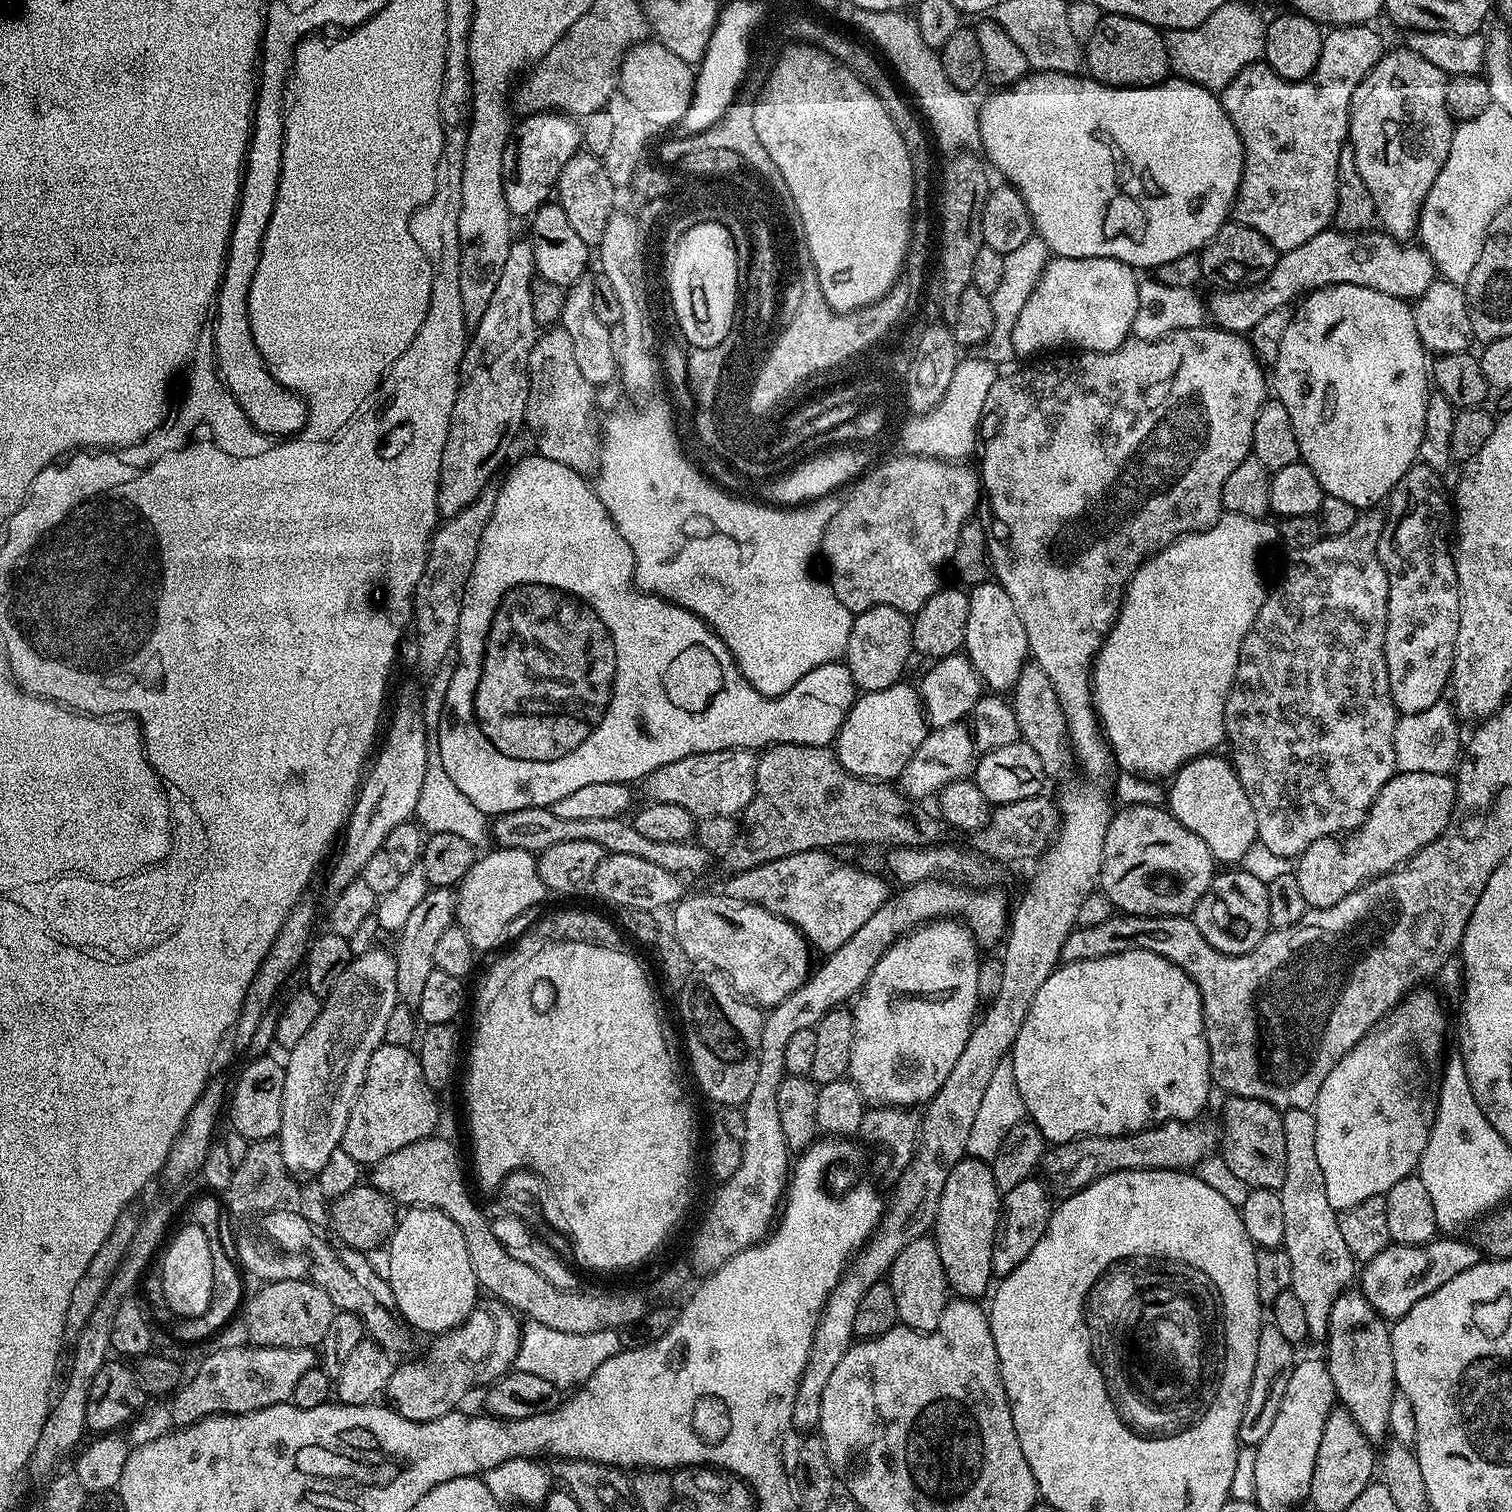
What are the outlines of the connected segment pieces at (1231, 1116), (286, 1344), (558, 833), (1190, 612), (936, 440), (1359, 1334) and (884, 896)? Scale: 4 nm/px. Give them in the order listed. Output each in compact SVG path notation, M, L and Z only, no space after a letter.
M1229 1095L1227 1099L1224 1104L1224 1149L1222 1149L1226 1166L1230 1166L1231 1172L1242 1178L1242 1182L1246 1182L1249 1189L1279 1190L1286 1178L1286 1130L1282 1130L1284 1117L1281 1109L1258 1098Z
M273 1280L261 1283L259 1287L252 1297L247 1297L242 1308L244 1324L252 1339L249 1341L255 1347L315 1349L323 1342L326 1330L338 1311L326 1290L311 1280Z
M530 807L526 810L504 812L490 824L490 836L501 848L526 849L541 854L554 844L580 840L584 844L603 846L605 853L634 854L663 869L677 874L704 873L712 860L712 854L695 842L682 843L655 842L638 832L633 823L623 817L595 818L587 820L566 820L552 812L550 808Z
M1224 512L1214 526L1203 528L1201 532L1189 532L1180 536L1174 543L1168 544L1162 551L1154 553L1140 565L1132 575L1124 590L1124 599L1120 601L1120 612L1116 616L1116 625L1108 631L1104 645L1100 648L1092 665L1092 703L1096 705L1096 715L1100 717L1100 726L1104 739L1108 741L1115 767L1120 772L1129 772L1143 776L1145 780L1163 781L1179 772L1181 766L1189 764L1200 756L1217 751L1219 744L1225 743L1224 707L1236 677L1236 667L1240 657L1240 647L1246 634L1254 626L1258 614L1266 599L1266 583L1260 577L1260 551L1267 544L1278 540L1277 525L1268 518L1250 518L1246 514Z
M972 356L961 359L954 370L954 378L950 378L950 387L946 390L947 400L936 411L936 415L926 420L915 421L905 433L905 443L912 449L913 456L930 456L933 460L964 462L972 451L978 448L980 421L984 419L986 394L990 394L990 386L994 386L998 375L997 365L987 358Z
M1345 1290L1330 1310L1327 1344L1326 1363L1339 1407L1347 1410L1354 1422L1358 1422L1358 1428L1368 1440L1387 1441L1390 1436L1390 1402L1394 1402L1394 1394L1398 1391L1389 1321L1370 1306L1363 1292Z
M828 850L795 852L769 864L759 864L749 872L729 875L722 888L723 895L765 908L790 921L815 951L817 948L820 954L833 952L870 919L878 906L888 901L890 889L883 875L859 872L832 856L835 855Z

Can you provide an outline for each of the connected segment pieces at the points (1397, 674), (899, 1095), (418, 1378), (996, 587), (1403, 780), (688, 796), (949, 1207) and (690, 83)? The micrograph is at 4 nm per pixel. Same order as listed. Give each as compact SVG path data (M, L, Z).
M1417 462L1413 464L1406 474L1394 486L1391 496L1386 501L1386 515L1384 517L1384 529L1382 538L1378 538L1378 558L1386 570L1388 579L1388 621L1386 622L1386 634L1384 635L1384 657L1386 658L1386 674L1390 678L1390 694L1396 704L1396 711L1400 714L1421 712L1430 706L1441 703L1443 694L1449 687L1452 679L1452 659L1454 658L1454 646L1458 638L1458 622L1460 621L1460 587L1458 586L1458 574L1456 573L1456 561L1453 549L1450 547L1450 525L1454 520L1454 504L1450 499L1450 492L1444 489L1445 477L1432 469L1429 464Z
M941 918L939 920L929 920L928 923L920 925L919 928L913 928L906 935L899 936L882 954L882 958L878 958L878 966L874 966L870 978L858 993L858 999L855 1001L855 1004L857 1003L856 1008L851 1009L852 1021L854 1022L854 1038L850 1046L850 1062L847 1070L852 1085L859 1090L861 1096L869 1105L912 1108L913 1106L920 1106L916 1104L927 1105L936 1097L942 1082L946 1082L950 1070L954 1070L954 1062L958 1062L958 1054L962 1054L962 1050L966 1046L966 1038L970 1038L973 1023L978 1016L976 1003L981 1003L982 1000L978 990L978 974L980 973L980 961L982 959L982 953L979 951L981 952L981 949L967 924L956 918Z
M481 1303L457 1328L437 1335L428 1357L421 1364L393 1367L386 1389L387 1403L398 1414L402 1414L402 1418L430 1422L434 1418L442 1418L448 1412L455 1412L459 1405L456 1403L467 1392L491 1385L515 1365L522 1331L521 1321L517 1313L505 1304L487 1303Z
M989 578L984 584L977 584L968 592L970 615L966 618L966 638L963 651L974 666L985 685L988 684L993 693L1004 694L1018 682L1018 674L1029 659L1026 626L1022 626L1022 618L1018 618L1018 610L1014 610L1014 602L1010 602L1010 594L995 579Z
M1400 772L1392 777L1386 786L1374 798L1359 828L1343 844L1340 838L1327 836L1313 844L1295 861L1294 875L1298 878L1298 887L1302 889L1302 898L1306 898L1309 908L1329 908L1334 906L1346 894L1367 884L1375 876L1384 876L1394 872L1402 864L1408 863L1417 852L1421 852L1427 844L1433 844L1448 829L1454 819L1456 806L1456 782L1451 775L1439 772Z
M731 748L721 752L694 754L690 758L678 758L666 766L658 766L642 781L644 792L651 803L674 802L693 817L731 816L743 813L756 795L756 761L751 751Z
M971 1158L960 1160L958 1166L950 1170L950 1178L946 1178L934 1225L938 1258L942 1258L942 1270L948 1279L949 1289L957 1297L976 1300L984 1291L989 1291L994 1280L994 1234L1001 1211L1002 1193L996 1189L991 1163Z
M659 42L635 44L620 61L618 88L629 100L631 111L642 114L653 129L679 125L687 107L691 105L696 72L693 65L682 62L678 54L670 54L668 47Z

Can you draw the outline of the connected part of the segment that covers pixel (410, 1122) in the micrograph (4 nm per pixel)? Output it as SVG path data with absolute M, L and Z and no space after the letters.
M381 1044L370 1058L370 1066L366 1066L366 1078L350 1110L350 1118L346 1122L342 1150L350 1154L350 1158L354 1158L356 1164L371 1166L386 1158L386 1154L394 1154L394 1150L402 1150L402 1146L410 1146L414 1142L425 1140L437 1131L436 1123L440 1120L440 1104L436 1101L436 1096L437 1093L422 1074L419 1055L411 1047Z

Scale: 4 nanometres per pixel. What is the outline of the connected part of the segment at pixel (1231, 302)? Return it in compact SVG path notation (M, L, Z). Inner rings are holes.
M1325 230L1314 234L1310 242L1283 253L1274 270L1259 284L1213 291L1213 296L1207 297L1206 307L1211 319L1227 332L1250 334L1266 314L1287 309L1291 300L1299 301L1318 288L1335 284L1366 286L1366 290L1378 290L1399 300L1415 302L1428 293L1437 279L1437 262L1419 243L1396 240L1383 230Z

